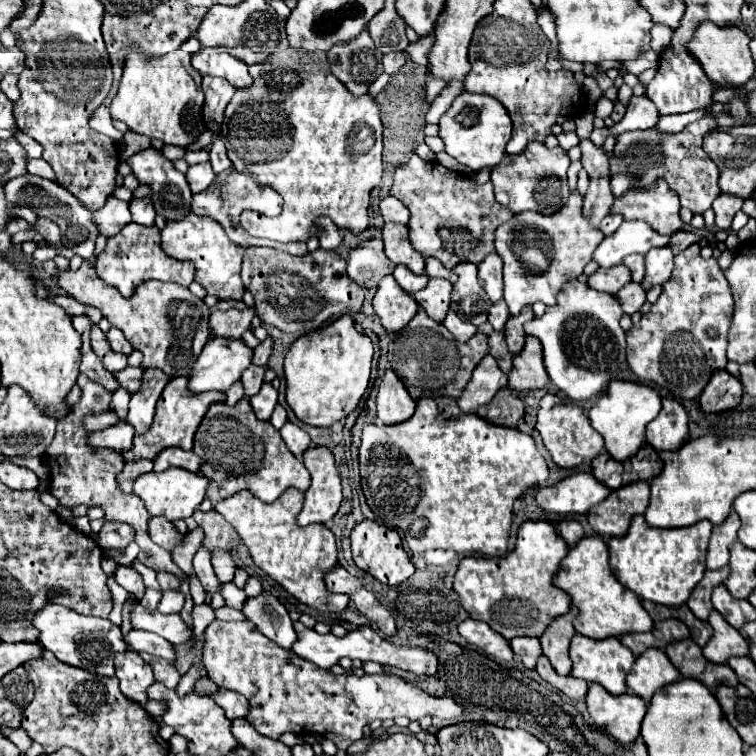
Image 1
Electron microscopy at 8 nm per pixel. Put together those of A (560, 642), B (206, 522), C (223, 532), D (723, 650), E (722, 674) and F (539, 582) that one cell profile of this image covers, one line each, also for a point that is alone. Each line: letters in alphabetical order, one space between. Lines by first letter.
A
B C
D
E
F

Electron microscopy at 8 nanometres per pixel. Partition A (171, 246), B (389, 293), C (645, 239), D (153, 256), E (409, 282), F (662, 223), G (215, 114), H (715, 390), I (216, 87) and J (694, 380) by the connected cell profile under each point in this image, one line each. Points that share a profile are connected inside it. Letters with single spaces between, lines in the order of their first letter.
A
B
C
D
E
F
G I
H
J

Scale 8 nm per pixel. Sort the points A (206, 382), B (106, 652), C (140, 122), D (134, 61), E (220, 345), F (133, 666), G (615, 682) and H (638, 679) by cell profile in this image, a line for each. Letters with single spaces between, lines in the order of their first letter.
A E
B
C D
F
G
H

